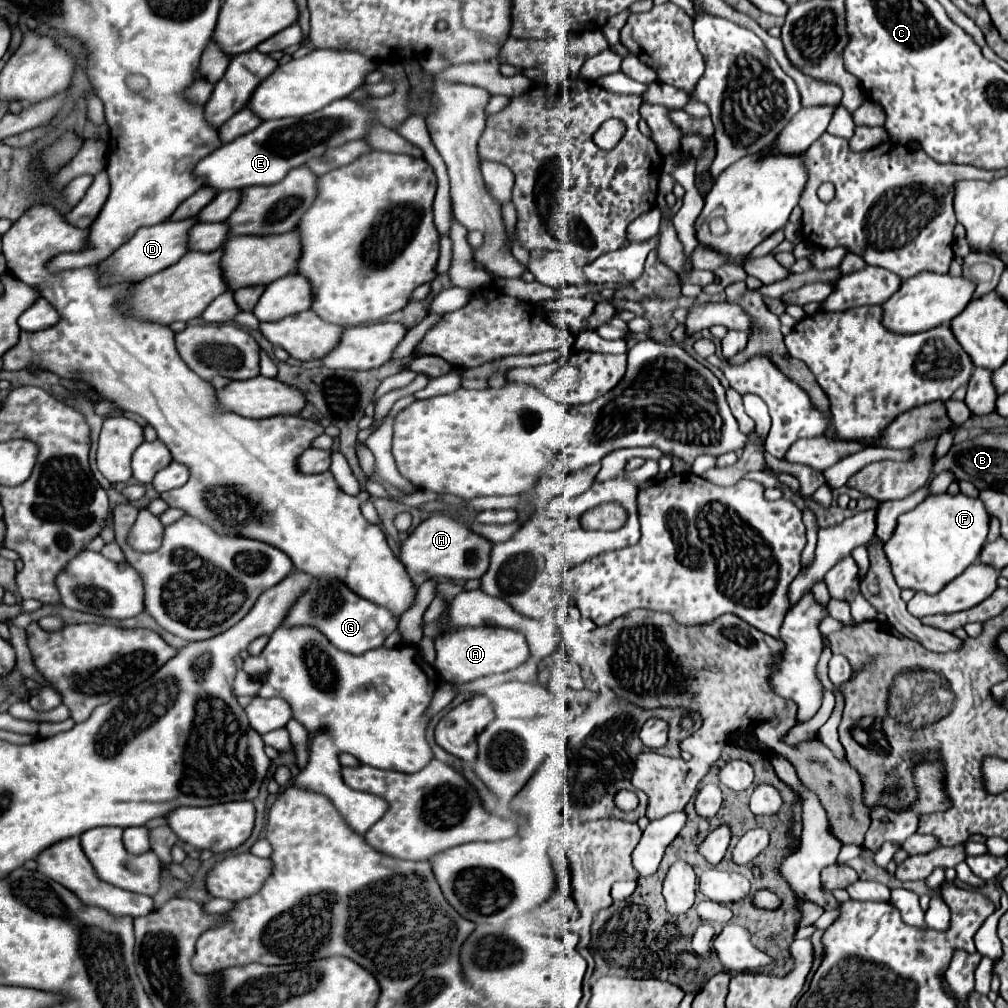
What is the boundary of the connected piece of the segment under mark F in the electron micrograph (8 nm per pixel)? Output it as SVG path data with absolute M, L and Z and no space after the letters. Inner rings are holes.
M962 492L956 496L928 496L914 510L904 512L898 518L892 538L882 546L896 584L902 590L938 594L950 580L978 560L988 536L988 522L990 516L982 500L968 498Z

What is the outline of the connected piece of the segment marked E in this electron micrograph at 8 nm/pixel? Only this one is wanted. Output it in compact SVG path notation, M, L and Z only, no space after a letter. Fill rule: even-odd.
M348 98L336 100L326 108L302 118L266 120L256 130L238 136L236 140L202 158L194 166L194 176L202 180L202 186L214 188L216 192L276 184L286 176L290 168L302 166L308 158L322 156L326 148L334 148L338 144L344 144L346 140L364 138L364 134L368 132L368 122L372 120L374 116L366 108Z

